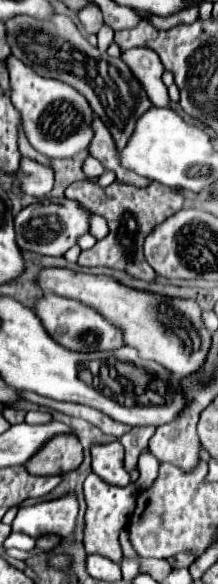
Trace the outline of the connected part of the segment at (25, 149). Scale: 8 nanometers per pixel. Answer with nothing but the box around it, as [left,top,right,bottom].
[18,125,50,166]

